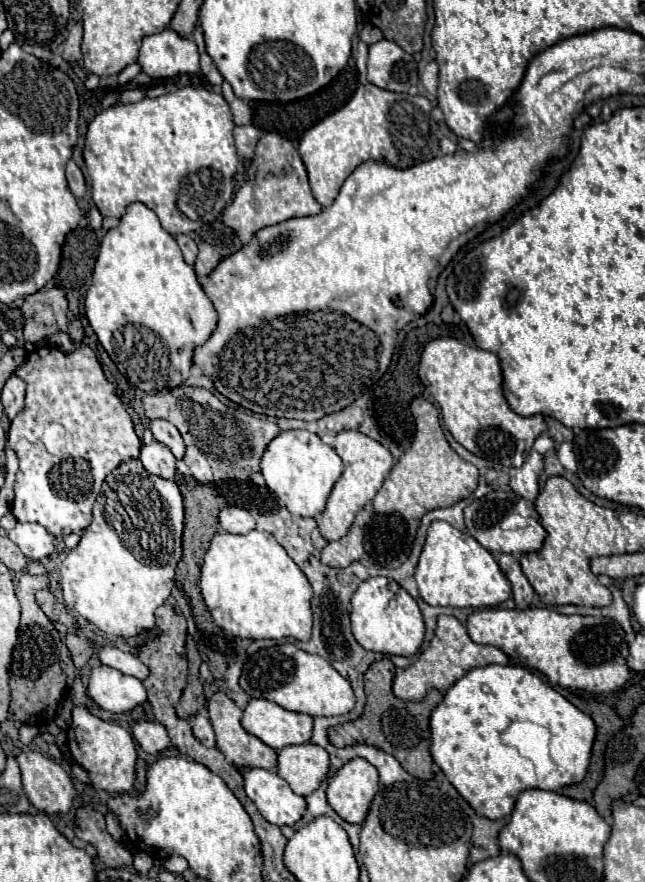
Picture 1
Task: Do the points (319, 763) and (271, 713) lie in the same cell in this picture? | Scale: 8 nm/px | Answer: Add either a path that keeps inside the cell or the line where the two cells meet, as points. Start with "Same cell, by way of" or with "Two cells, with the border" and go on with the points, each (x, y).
Two cells, with the border (278, 752), (281, 751), (281, 749), (288, 747), (289, 745), (300, 745), (303, 743), (310, 742)

